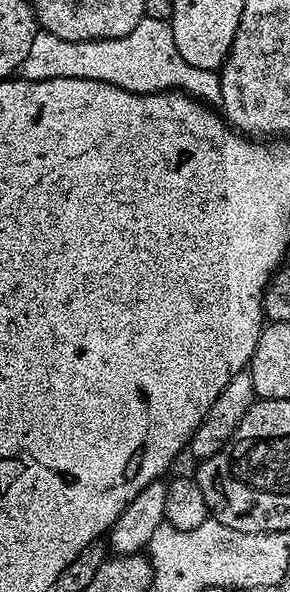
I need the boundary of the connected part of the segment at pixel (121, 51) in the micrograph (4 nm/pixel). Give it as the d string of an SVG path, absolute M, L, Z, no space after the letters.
M141 19L126 37L117 39L91 39L90 41L66 41L54 37L54 33L37 30L34 41L26 53L18 72L19 78L30 81L46 81L54 77L82 77L90 81L106 81L118 89L126 89L139 95L153 95L156 91L181 90L199 99L205 105L220 103L220 77L215 71L194 69L182 61L178 45L174 45L174 33L163 19Z

